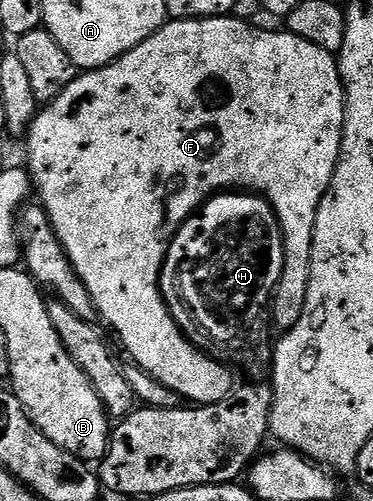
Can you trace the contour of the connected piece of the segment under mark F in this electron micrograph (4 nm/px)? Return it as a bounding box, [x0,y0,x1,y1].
[28,16,344,406]

